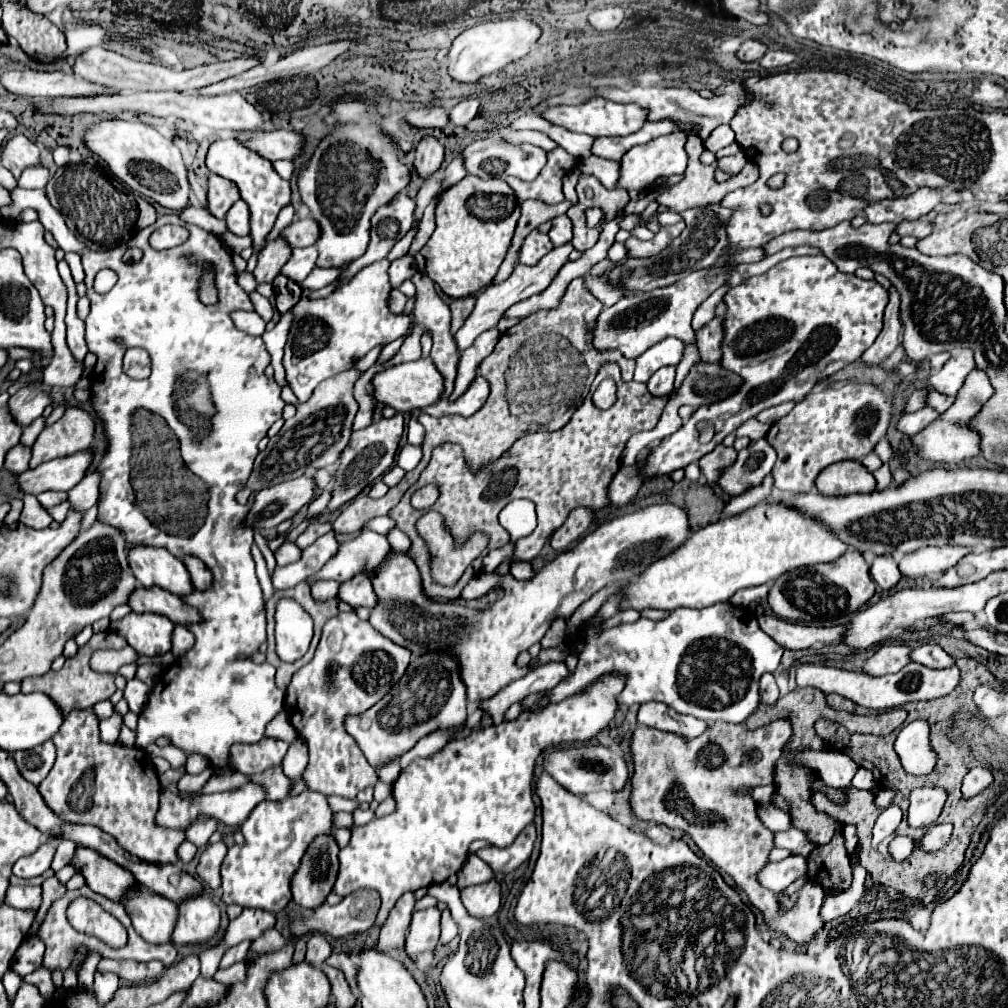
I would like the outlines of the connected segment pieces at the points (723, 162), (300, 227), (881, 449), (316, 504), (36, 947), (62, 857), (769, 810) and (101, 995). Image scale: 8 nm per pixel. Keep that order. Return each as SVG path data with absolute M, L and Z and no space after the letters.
M743 150L733 156L728 156L718 160L720 170L733 175L737 175L747 163L747 157Z
M302 218L292 222L286 230L280 232L280 238L286 240L292 248L310 246L318 240L318 224L312 218Z
M882 438L882 440L878 442L878 446L874 448L874 452L882 458L882 462L892 462L892 460L896 458L896 452L894 452L894 448L890 446L890 442L888 442L886 438Z
M322 492L315 497L308 505L308 514L306 519L317 521L319 515L326 510L326 507L331 499L331 492Z
M30 934L30 936L20 944L20 948L16 950L12 968L14 968L20 976L30 974L36 966L42 964L44 950L46 950L46 944L44 944L36 934Z
M70 840L60 841L51 863L51 868L54 870L54 872L61 870L70 863L72 856L74 856L75 850L76 844L74 842Z
M760 804L756 808L758 812L758 818L762 820L762 824L772 830L772 832L778 832L778 830L788 830L792 828L792 818L788 814L782 814L782 810L778 810L776 806L770 806L770 804Z
M96 970L96 974L94 974L94 994L98 996L100 1004L110 1002L118 986L120 986L120 978L116 974Z

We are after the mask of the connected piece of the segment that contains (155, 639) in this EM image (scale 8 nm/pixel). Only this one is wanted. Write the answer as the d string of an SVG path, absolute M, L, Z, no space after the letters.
M130 612L122 620L110 622L110 630L120 634L140 656L156 656L170 650L174 624L162 614Z

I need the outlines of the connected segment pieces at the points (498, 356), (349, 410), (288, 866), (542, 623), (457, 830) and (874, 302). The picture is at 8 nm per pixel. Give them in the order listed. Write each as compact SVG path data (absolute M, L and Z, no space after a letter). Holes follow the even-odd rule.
M576 278L574 282L570 282L558 308L534 312L528 318L524 318L520 324L516 324L508 332L504 332L500 336L494 352L488 358L484 358L478 368L478 372L490 382L490 396L488 396L486 404L476 414L467 418L458 415L431 418L432 416L421 413L418 422L424 426L426 434L424 434L424 442L422 442L424 458L420 460L420 464L412 472L406 472L406 476L400 480L400 484L390 488L386 496L372 500L368 494L360 494L352 502L348 502L342 508L340 516L334 520L334 530L340 534L356 534L356 532L360 532L360 528L368 520L372 520L376 516L386 516L400 502L404 492L418 480L422 470L428 466L430 452L434 446L438 446L442 442L460 444L466 452L466 460L468 460L470 468L476 472L486 462L492 462L494 458L502 456L520 436L524 436L528 432L538 432L538 430L548 430L548 432L560 430L570 420L574 410L584 402L586 394L590 390L590 384L598 372L598 366L602 366L604 362L616 362L620 366L623 381L630 382L632 374L634 374L634 360L628 360L618 350L600 352L592 344L594 326L596 326L596 318L600 312L602 312L602 304L590 294L590 290L586 290L584 280ZM526 342L530 342L530 382L528 382L526 402L522 400L524 398L520 394L522 390L518 390L522 386L516 384L514 398L510 404L508 394L506 394L508 388L506 388L504 374L510 368L510 360L514 358L514 354ZM572 352L578 352L582 360L574 360Z
M354 362L350 370L334 374L326 382L322 382L322 386L318 386L318 390L314 390L314 394L310 396L308 402L298 404L294 418L286 420L282 430L274 438L270 438L266 450L258 454L258 458L254 462L254 470L250 474L250 482L248 482L248 488L252 492L258 492L266 486L274 486L278 482L298 478L306 472L306 466L312 470L318 470L322 466L334 464L340 458L342 450L350 442L352 420L358 410L358 402L354 400L352 390L362 374L364 372L360 372Z
M306 790L300 796L286 798L280 802L270 802L264 800L254 808L254 814L242 824L242 834L246 838L244 846L232 846L228 848L228 854L222 864L222 900L230 904L240 904L244 908L262 908L268 912L278 912L282 910L290 900L290 878L296 872L302 854L306 852L306 846L312 842L314 836L318 834L328 834L332 828L332 810L328 808L326 796L314 790Z
M650 504L638 512L600 524L594 532L584 536L570 550L562 552L528 582L520 582L510 574L498 572L481 572L473 577L462 590L464 600L486 595L493 585L502 589L502 600L496 600L486 608L464 608L452 602L436 602L426 596L416 562L402 552L388 554L388 540L368 528L364 528L360 536L341 543L338 554L332 556L322 570L306 582L314 584L318 580L333 579L342 583L360 572L370 572L370 582L378 598L370 612L370 624L382 636L408 648L414 656L424 656L436 650L456 658L468 702L476 704L482 698L494 696L506 684L528 672L528 668L516 666L516 658L520 652L542 640L556 616L570 618L580 604L608 584L638 580L652 562L660 556L672 554L690 538L690 534L692 530L684 508L678 508L676 504Z
M614 676L600 678L600 682L596 682L584 694L576 694L558 704L550 704L538 714L524 710L516 720L474 730L472 734L462 738L454 738L448 750L436 754L434 758L412 760L400 772L400 776L392 786L396 810L380 820L372 820L364 826L352 828L352 838L348 846L340 850L340 870L332 892L344 898L364 888L378 890L382 906L374 926L382 928L396 900L404 892L416 892L418 888L428 888L430 884L444 882L448 876L456 874L466 862L468 846L474 840L488 840L490 844L500 848L510 846L514 838L522 832L522 828L534 820L536 806L532 802L532 770L538 754L550 744L584 742L594 738L614 718L614 712L618 708L614 704L614 696L618 694L618 690L622 690L622 678Z
M798 256L788 258L762 276L752 276L738 286L732 286L724 296L726 312L722 316L722 358L720 366L742 378L742 384L728 398L700 406L686 420L686 424L664 438L652 448L646 464L646 476L670 474L678 468L686 468L690 462L700 460L704 454L714 450L726 434L734 432L742 422L754 418L758 412L778 406L782 402L802 402L822 378L830 378L848 364L860 360L860 356L874 344L882 330L882 316L888 304L886 288L876 280L862 280L854 274L840 272L826 256Z

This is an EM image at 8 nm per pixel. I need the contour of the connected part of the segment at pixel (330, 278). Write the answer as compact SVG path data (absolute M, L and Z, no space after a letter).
M344 264L344 266L340 266L340 268L326 268L326 270L314 268L314 270L308 274L308 278L302 282L302 286L312 288L312 290L324 288L324 286L328 286L330 282L334 282L334 280L338 278L338 274L342 274L346 268L348 268L348 264Z

